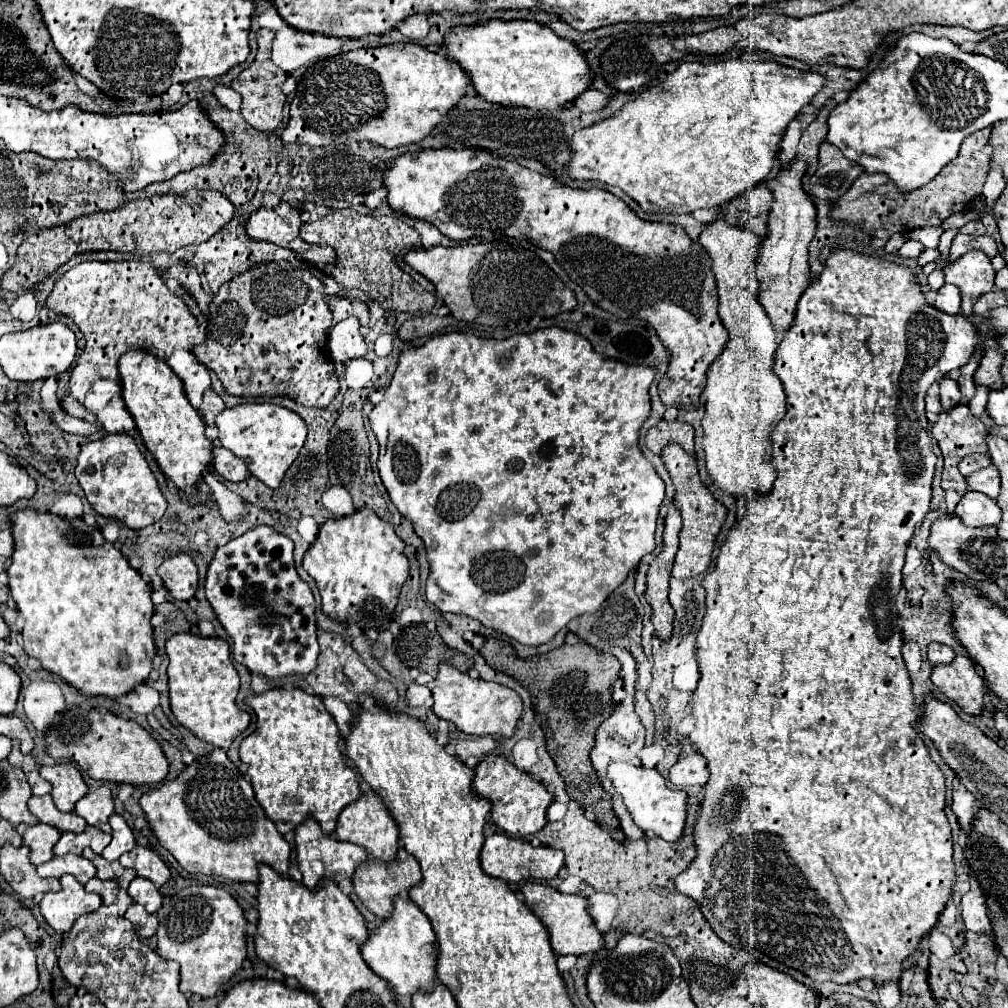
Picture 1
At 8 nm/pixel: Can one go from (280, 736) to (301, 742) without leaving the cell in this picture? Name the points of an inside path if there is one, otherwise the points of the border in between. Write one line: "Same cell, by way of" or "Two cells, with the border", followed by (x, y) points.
Same cell, by way of (289, 744)

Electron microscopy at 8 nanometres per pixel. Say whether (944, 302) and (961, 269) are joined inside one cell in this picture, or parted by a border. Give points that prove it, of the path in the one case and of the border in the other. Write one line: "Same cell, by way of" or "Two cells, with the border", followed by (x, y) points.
Two cells, with the border (945, 283), (956, 285), (959, 288), (962, 299), (961, 312)

